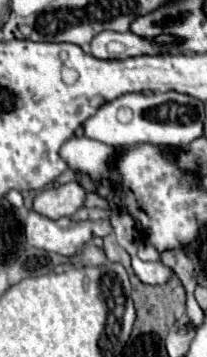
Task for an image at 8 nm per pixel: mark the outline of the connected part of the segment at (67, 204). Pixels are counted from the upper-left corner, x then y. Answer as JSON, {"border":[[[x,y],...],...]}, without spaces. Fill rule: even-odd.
{"border":[[[70,182],[58,188],[42,190],[34,196],[32,210],[50,218],[58,220],[62,216],[72,216],[84,202],[84,188],[78,182]]]}

